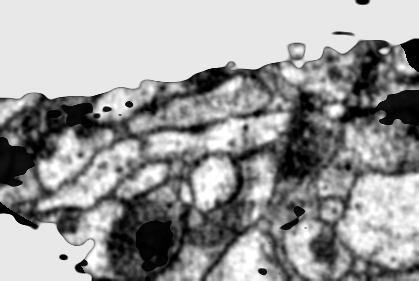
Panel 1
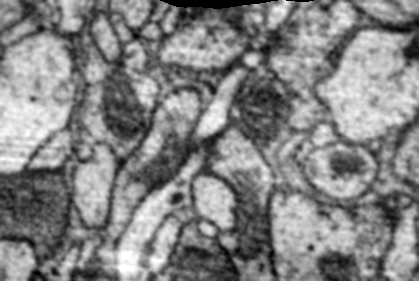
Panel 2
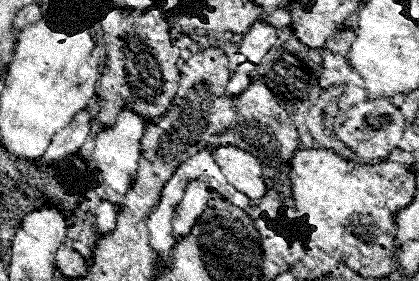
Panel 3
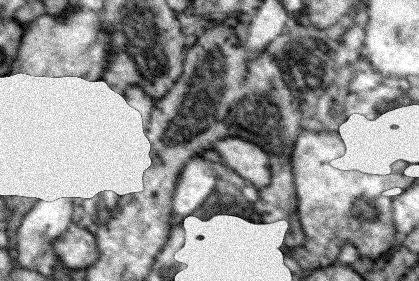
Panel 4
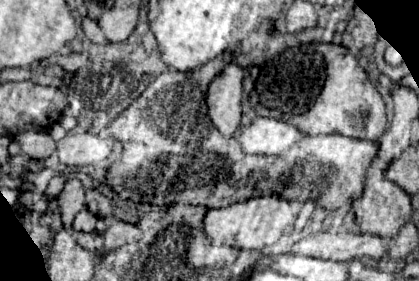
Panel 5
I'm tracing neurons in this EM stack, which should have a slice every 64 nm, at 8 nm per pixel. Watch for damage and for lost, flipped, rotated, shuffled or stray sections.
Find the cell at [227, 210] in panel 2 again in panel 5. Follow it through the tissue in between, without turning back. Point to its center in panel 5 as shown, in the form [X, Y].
[224, 95]

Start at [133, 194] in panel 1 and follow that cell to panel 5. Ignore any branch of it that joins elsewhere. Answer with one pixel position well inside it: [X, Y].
[264, 135]

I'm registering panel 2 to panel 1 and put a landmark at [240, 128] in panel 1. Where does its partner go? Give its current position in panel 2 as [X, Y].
[196, 142]

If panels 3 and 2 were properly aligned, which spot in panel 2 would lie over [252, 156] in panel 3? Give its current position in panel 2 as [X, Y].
[225, 189]

